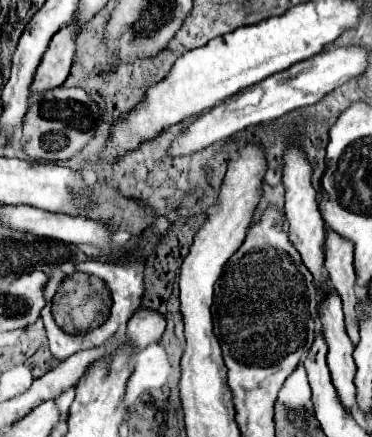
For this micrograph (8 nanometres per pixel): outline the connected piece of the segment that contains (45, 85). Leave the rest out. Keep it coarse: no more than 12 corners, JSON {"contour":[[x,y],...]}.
{"contour":[[74,25],[52,37],[30,93],[54,89],[70,73]]}

